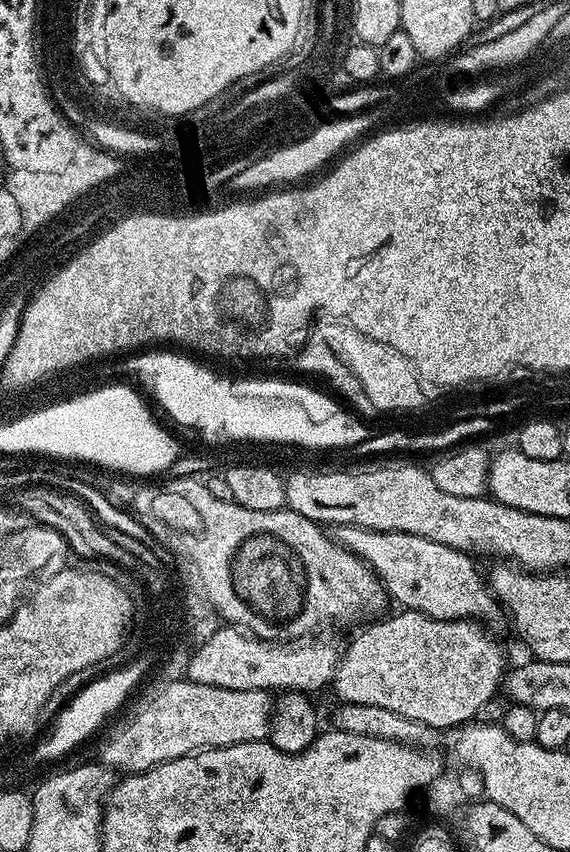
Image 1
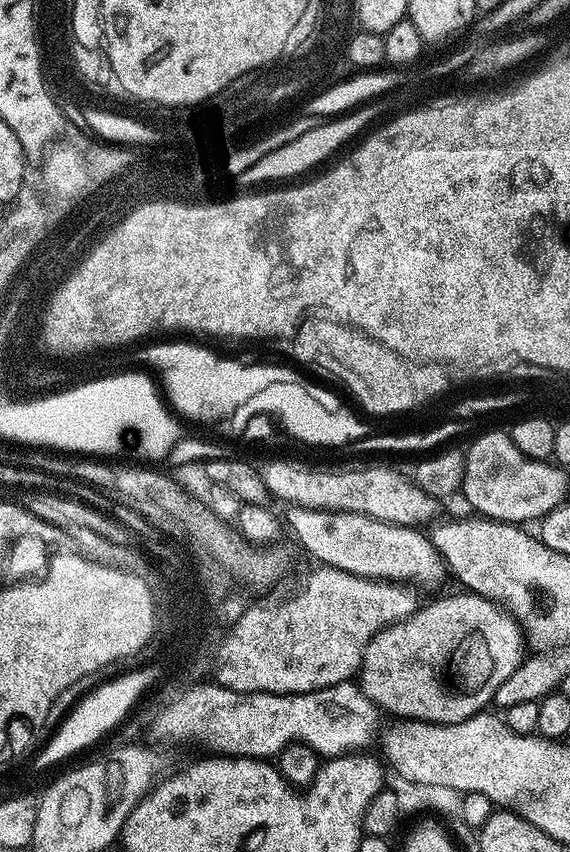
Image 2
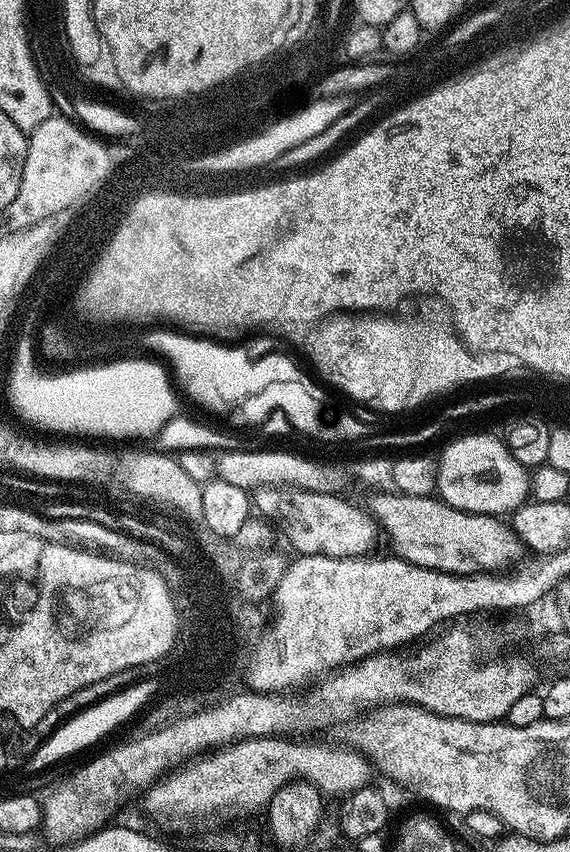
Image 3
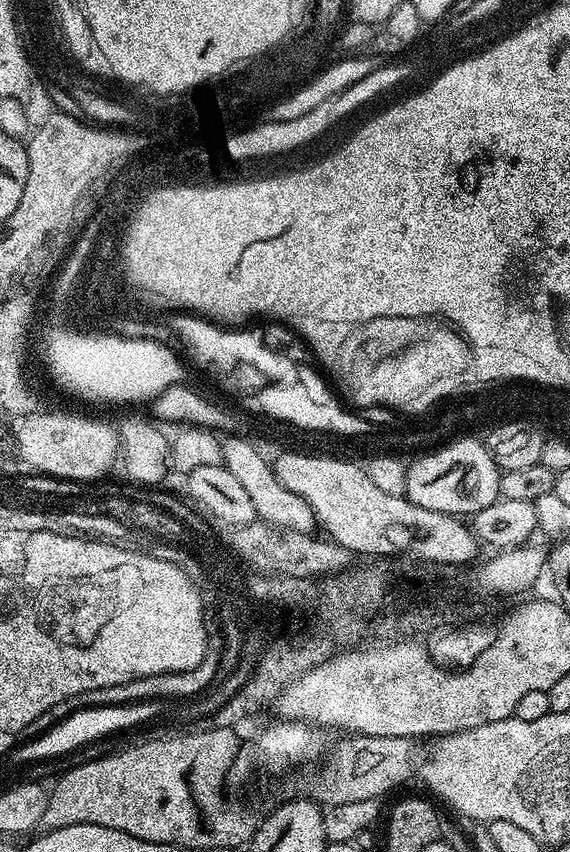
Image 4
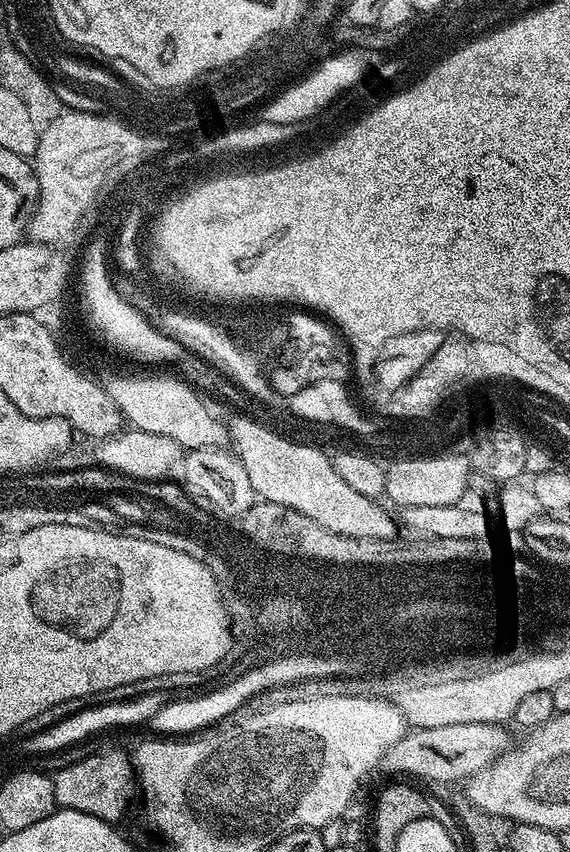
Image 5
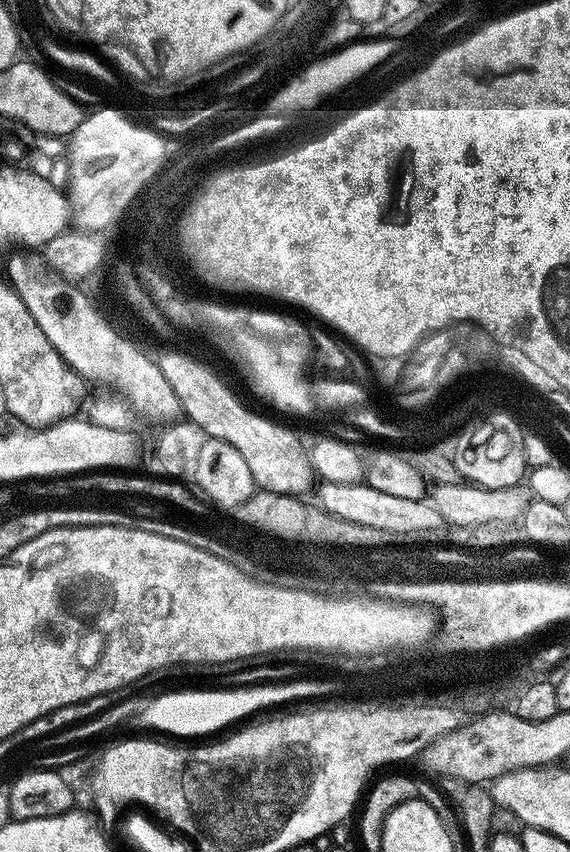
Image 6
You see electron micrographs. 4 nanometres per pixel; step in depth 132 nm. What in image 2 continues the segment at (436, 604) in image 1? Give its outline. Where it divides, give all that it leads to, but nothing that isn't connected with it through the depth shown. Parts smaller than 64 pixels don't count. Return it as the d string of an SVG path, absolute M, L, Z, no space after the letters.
M298 504L291 505L287 511L288 513L282 516L287 531L289 528L293 532L289 533L308 556L312 555L316 559L317 565L346 570L350 574L367 580L387 580L389 582L424 580L435 570L436 564L438 568L436 547L425 533L424 536L420 533L423 531L419 527L407 524L387 524L357 512L332 512L329 508L303 508Z

